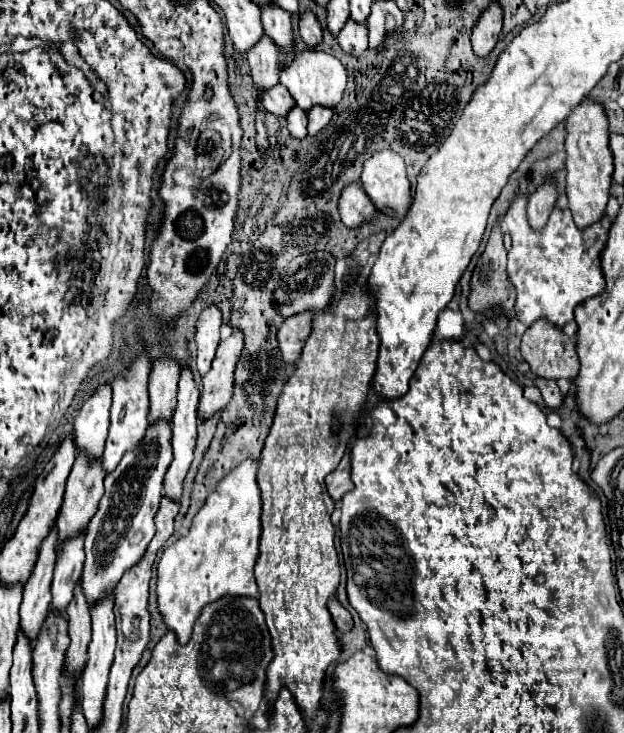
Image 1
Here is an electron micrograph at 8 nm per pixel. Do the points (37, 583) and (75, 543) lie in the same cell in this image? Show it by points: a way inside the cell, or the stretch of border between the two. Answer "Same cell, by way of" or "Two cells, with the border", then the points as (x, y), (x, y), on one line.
Two cells, with the border (50, 608), (52, 601), (51, 585), (52, 578), (54, 575), (55, 563), (57, 560), (56, 550), (58, 544)

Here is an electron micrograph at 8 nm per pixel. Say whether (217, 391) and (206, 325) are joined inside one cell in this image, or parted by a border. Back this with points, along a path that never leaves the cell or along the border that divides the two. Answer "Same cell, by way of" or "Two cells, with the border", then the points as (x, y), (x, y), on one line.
Two cells, with the border (203, 376), (205, 376), (209, 372), (209, 369), (211, 368), (211, 363), (215, 358), (215, 353), (221, 340)

